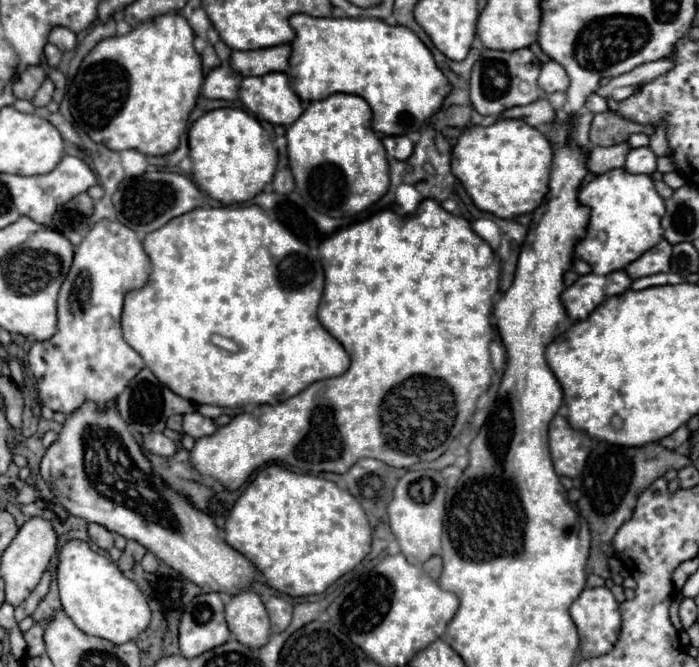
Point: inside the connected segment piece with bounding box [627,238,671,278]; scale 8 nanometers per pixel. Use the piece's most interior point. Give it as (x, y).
(656, 260)

